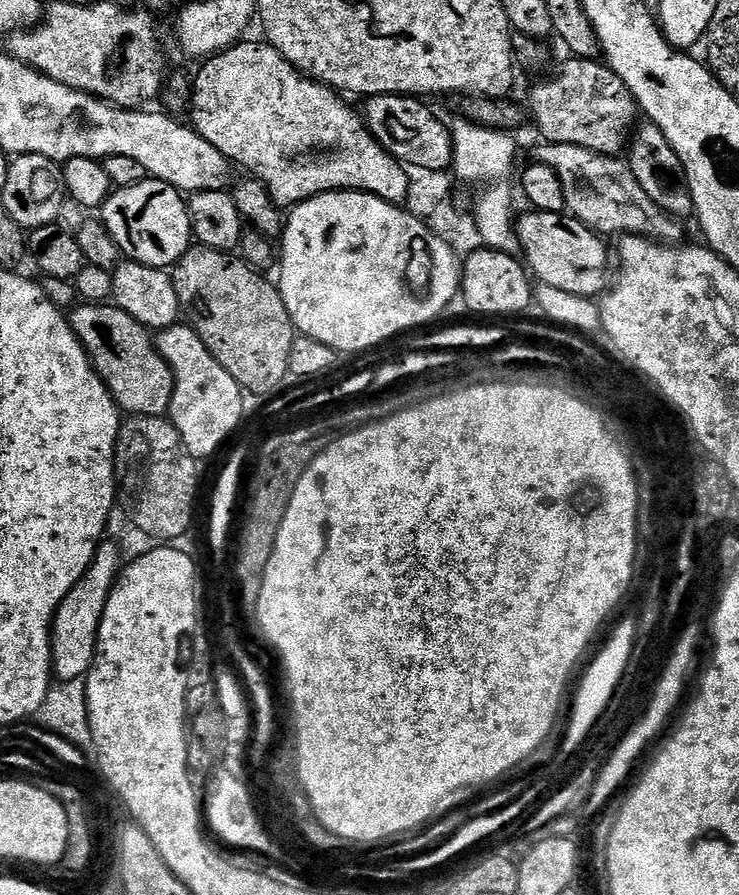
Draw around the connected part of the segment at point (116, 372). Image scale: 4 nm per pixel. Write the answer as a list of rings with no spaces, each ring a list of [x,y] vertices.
[[[84,302],[70,316],[70,329],[84,348],[92,371],[108,389],[121,413],[132,418],[160,418],[168,411],[172,396],[172,372],[154,347],[149,329],[122,309],[100,302]]]

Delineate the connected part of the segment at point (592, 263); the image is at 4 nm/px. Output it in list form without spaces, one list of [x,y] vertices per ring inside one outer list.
[[[535,210],[529,213],[529,216],[524,216],[521,220],[519,217],[514,224],[514,236],[515,239],[520,239],[526,268],[528,263],[527,271],[532,271],[544,283],[545,289],[553,288],[577,298],[599,297],[610,284],[610,252],[609,249],[608,252],[604,249],[605,241],[587,230],[567,228],[566,225],[559,224],[556,221],[559,219],[553,213]]]

